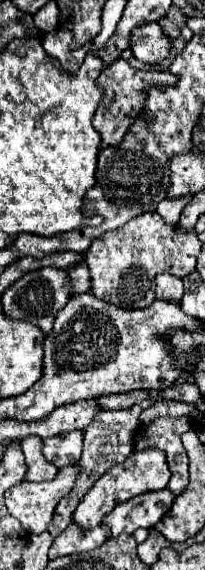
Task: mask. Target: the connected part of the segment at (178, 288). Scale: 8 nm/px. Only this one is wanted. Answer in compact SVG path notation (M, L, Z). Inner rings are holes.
M169 273L157 275L157 297L159 299L181 301L181 295L183 295L183 281L179 277L173 277Z

